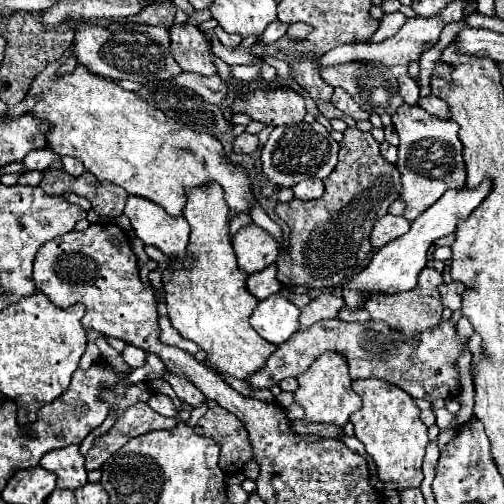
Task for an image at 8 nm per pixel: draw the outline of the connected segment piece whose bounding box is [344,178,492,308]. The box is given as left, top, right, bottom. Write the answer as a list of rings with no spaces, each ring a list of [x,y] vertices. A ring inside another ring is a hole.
[[[486,178],[480,186],[476,188],[460,188],[460,190],[446,190],[440,200],[436,204],[432,204],[426,212],[422,212],[410,226],[410,230],[396,238],[392,244],[386,244],[384,248],[380,248],[370,264],[350,280],[350,284],[344,288],[344,300],[346,306],[344,308],[360,308],[364,304],[364,298],[372,292],[386,292],[386,294],[394,294],[394,292],[406,292],[412,290],[418,282],[418,274],[420,270],[426,266],[428,262],[428,250],[434,244],[434,240],[454,234],[458,220],[464,220],[466,216],[470,216],[472,210],[476,210],[480,206],[480,202],[490,194],[492,190],[492,180]]]

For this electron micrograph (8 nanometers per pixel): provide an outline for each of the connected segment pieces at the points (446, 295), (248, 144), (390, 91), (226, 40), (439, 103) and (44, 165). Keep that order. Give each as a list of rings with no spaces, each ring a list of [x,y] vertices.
[[[450,282],[450,284],[442,284],[440,288],[440,296],[442,296],[442,304],[450,310],[460,310],[462,304],[462,292],[464,292],[464,284],[462,282]]]
[[[240,134],[238,138],[234,138],[234,152],[236,154],[252,154],[258,148],[258,136],[256,134]]]
[[[348,62],[348,64],[340,64],[340,66],[332,66],[332,68],[322,68],[320,76],[326,84],[334,86],[334,88],[342,88],[346,90],[352,100],[356,104],[360,104],[360,108],[364,108],[366,112],[376,112],[376,114],[394,114],[396,108],[404,102],[402,96],[398,94],[398,80],[392,76],[390,68],[384,64],[376,64],[376,62]]]
[[[220,26],[214,30],[214,34],[216,34],[216,38],[220,40],[220,44],[224,44],[224,46],[238,46],[240,42],[242,42],[242,38],[240,36],[232,36],[232,34],[226,34]]]
[[[434,94],[420,96],[420,98],[418,98],[418,106],[424,108],[428,114],[436,114],[436,116],[440,116],[440,118],[450,118],[450,116],[448,116],[448,106],[444,104],[444,100],[436,98]]]
[[[40,148],[40,150],[32,150],[22,162],[26,170],[48,170],[48,166],[58,160],[60,156],[56,156],[56,152],[52,152],[50,148]]]

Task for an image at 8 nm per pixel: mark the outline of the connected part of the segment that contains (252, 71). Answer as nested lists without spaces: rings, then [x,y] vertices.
[[[256,60],[250,66],[232,66],[232,72],[234,72],[236,78],[242,78],[242,80],[260,78],[260,60]]]

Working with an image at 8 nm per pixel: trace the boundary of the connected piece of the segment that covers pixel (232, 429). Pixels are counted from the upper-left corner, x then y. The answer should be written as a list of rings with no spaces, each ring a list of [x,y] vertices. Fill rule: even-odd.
[[[210,408],[194,430],[220,444],[220,468],[226,474],[234,474],[252,458],[252,446],[244,424],[224,408]]]

